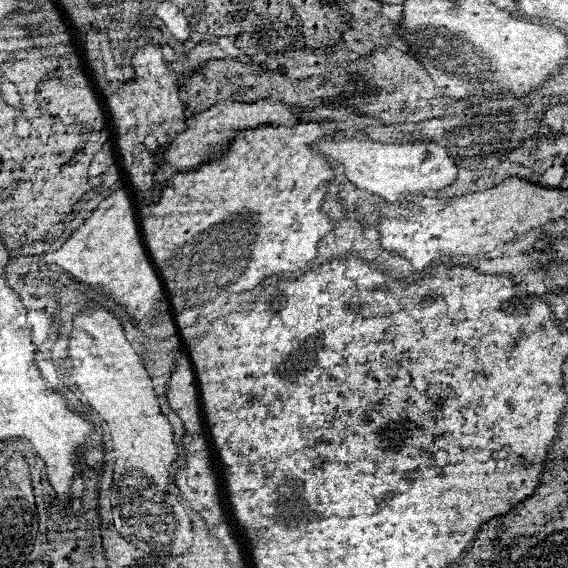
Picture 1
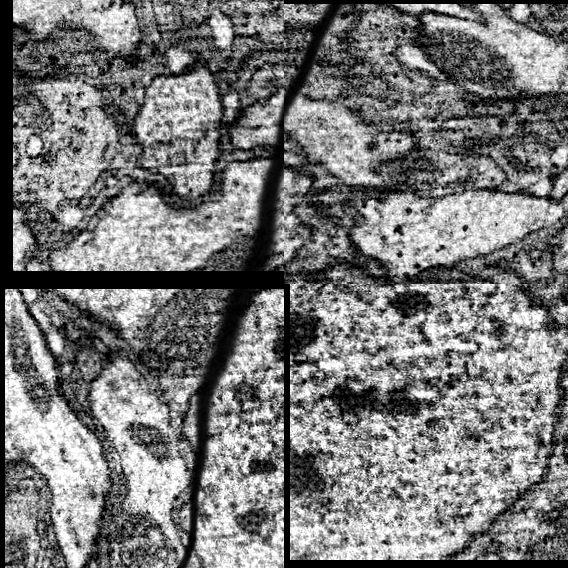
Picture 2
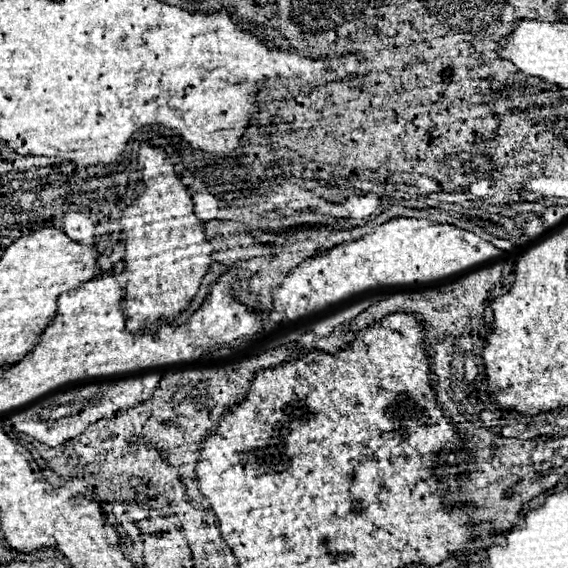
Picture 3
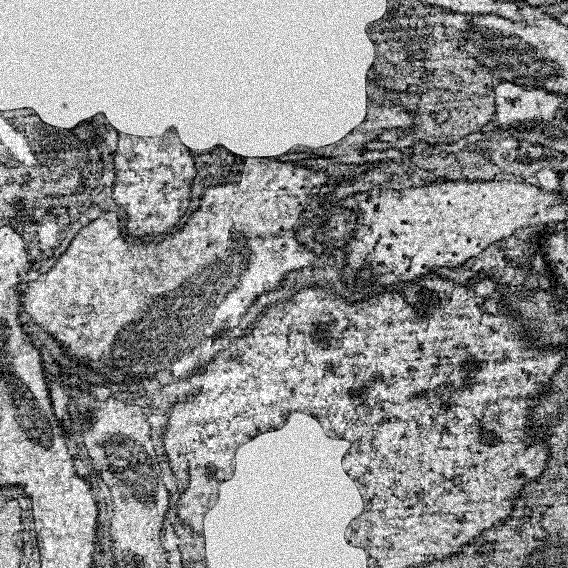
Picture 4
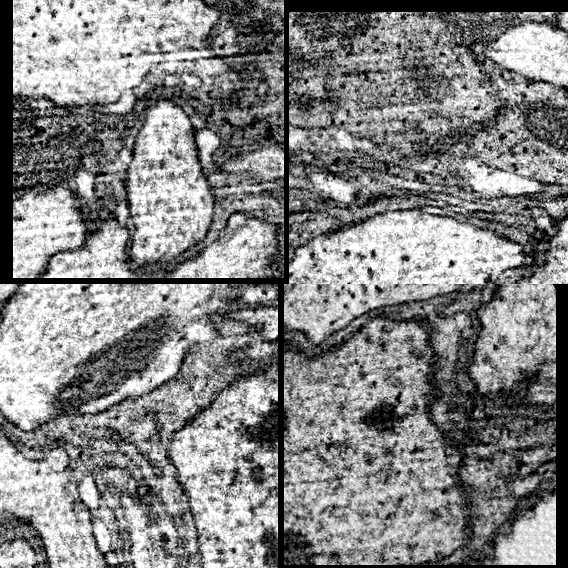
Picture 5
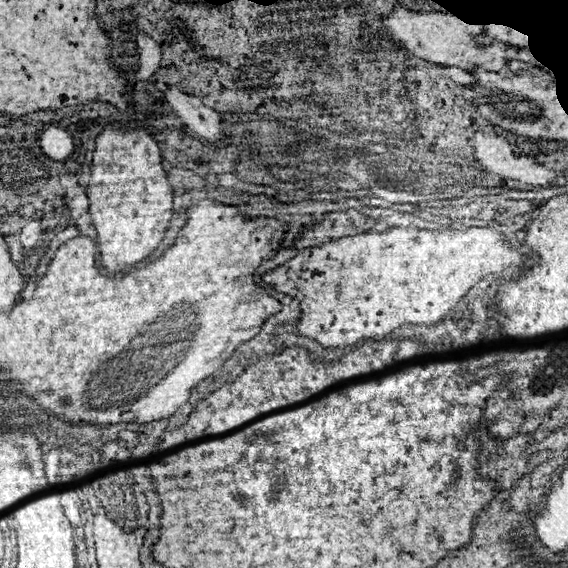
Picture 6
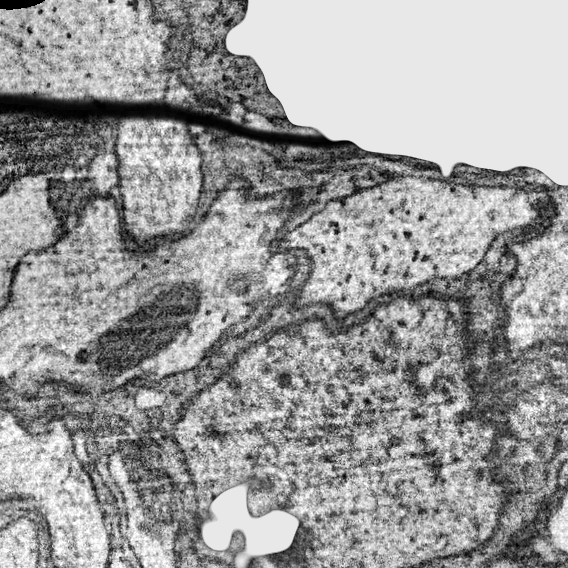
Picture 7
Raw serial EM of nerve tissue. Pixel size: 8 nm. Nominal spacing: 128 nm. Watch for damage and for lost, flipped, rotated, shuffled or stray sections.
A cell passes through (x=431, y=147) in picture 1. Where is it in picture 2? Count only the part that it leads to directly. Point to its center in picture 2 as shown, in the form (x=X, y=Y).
(x=331, y=134)

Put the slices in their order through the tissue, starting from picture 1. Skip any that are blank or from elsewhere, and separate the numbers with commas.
1, 2, 4, 6, 7, 5, 3

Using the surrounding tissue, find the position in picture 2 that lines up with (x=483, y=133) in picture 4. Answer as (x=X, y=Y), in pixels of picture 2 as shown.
(x=466, y=148)

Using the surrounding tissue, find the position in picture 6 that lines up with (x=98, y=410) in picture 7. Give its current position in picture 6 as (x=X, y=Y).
(x=76, y=460)

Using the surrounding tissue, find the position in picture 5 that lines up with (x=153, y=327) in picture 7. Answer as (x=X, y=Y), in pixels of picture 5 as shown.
(x=146, y=338)

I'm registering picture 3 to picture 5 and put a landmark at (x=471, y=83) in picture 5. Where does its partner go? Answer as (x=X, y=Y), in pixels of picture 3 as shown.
(x=463, y=74)

